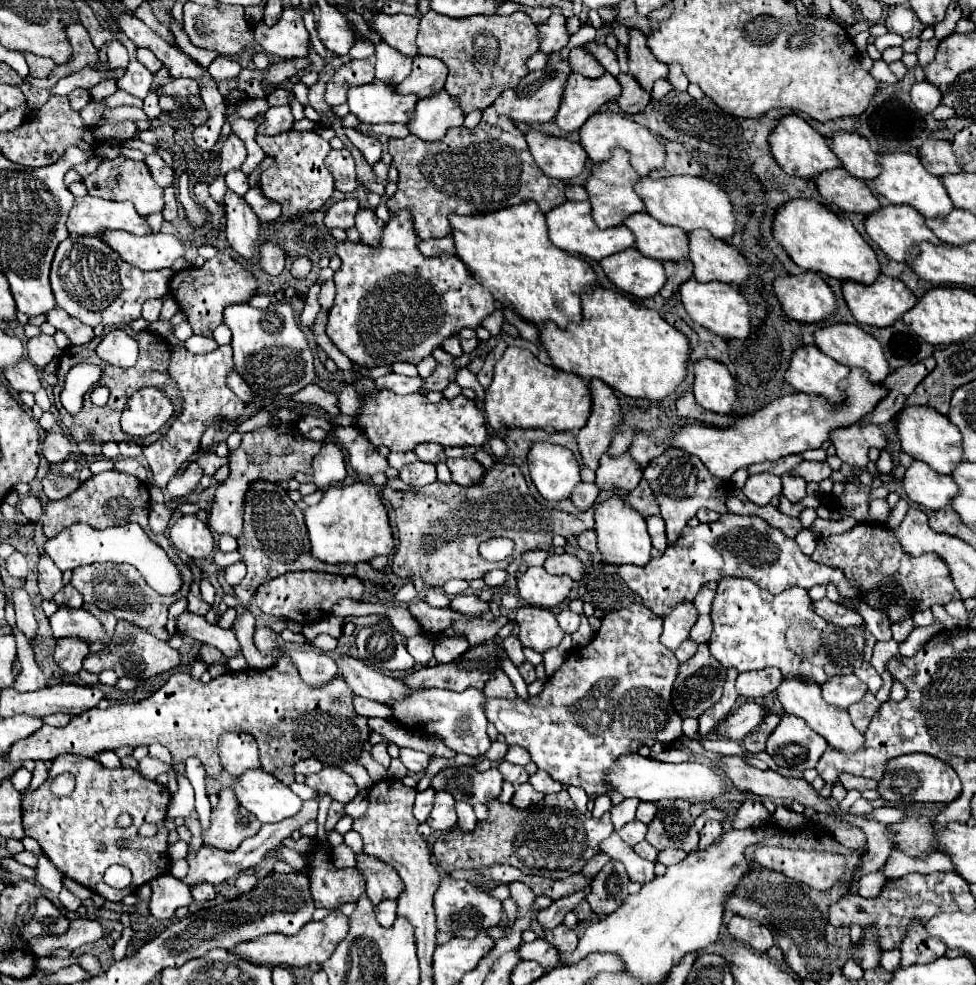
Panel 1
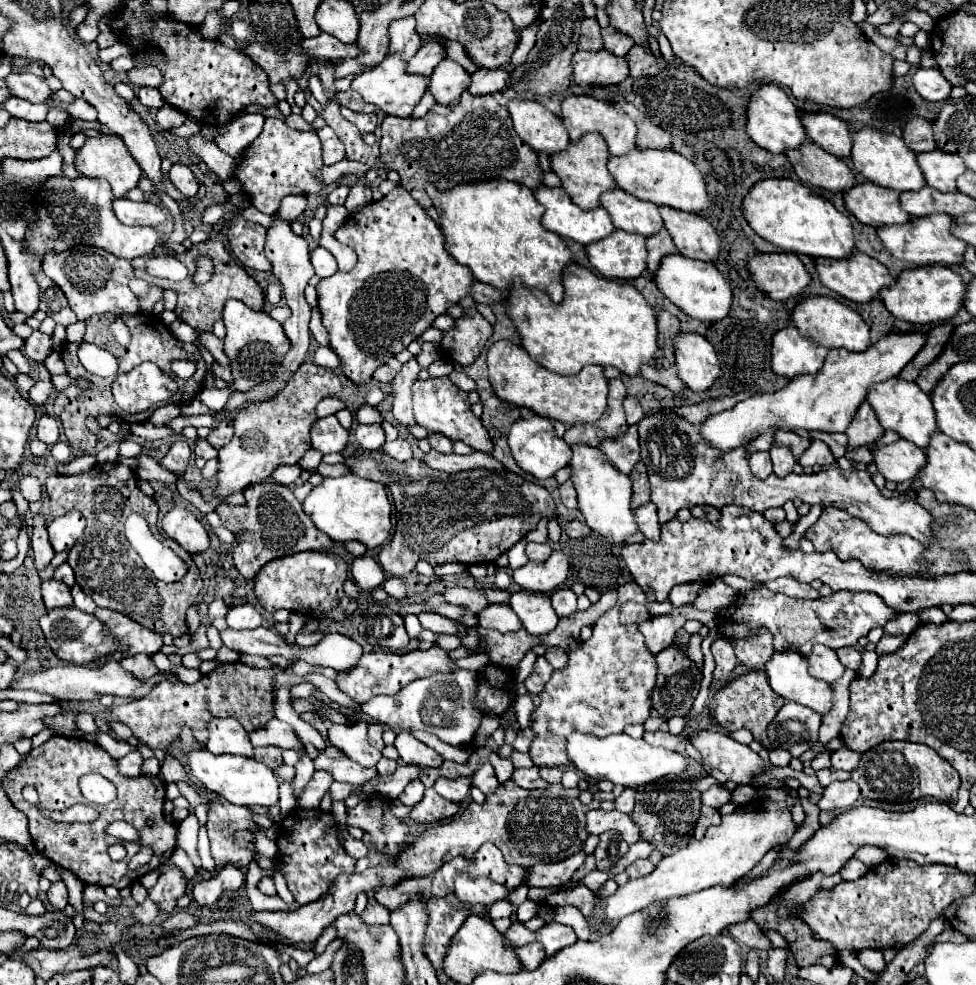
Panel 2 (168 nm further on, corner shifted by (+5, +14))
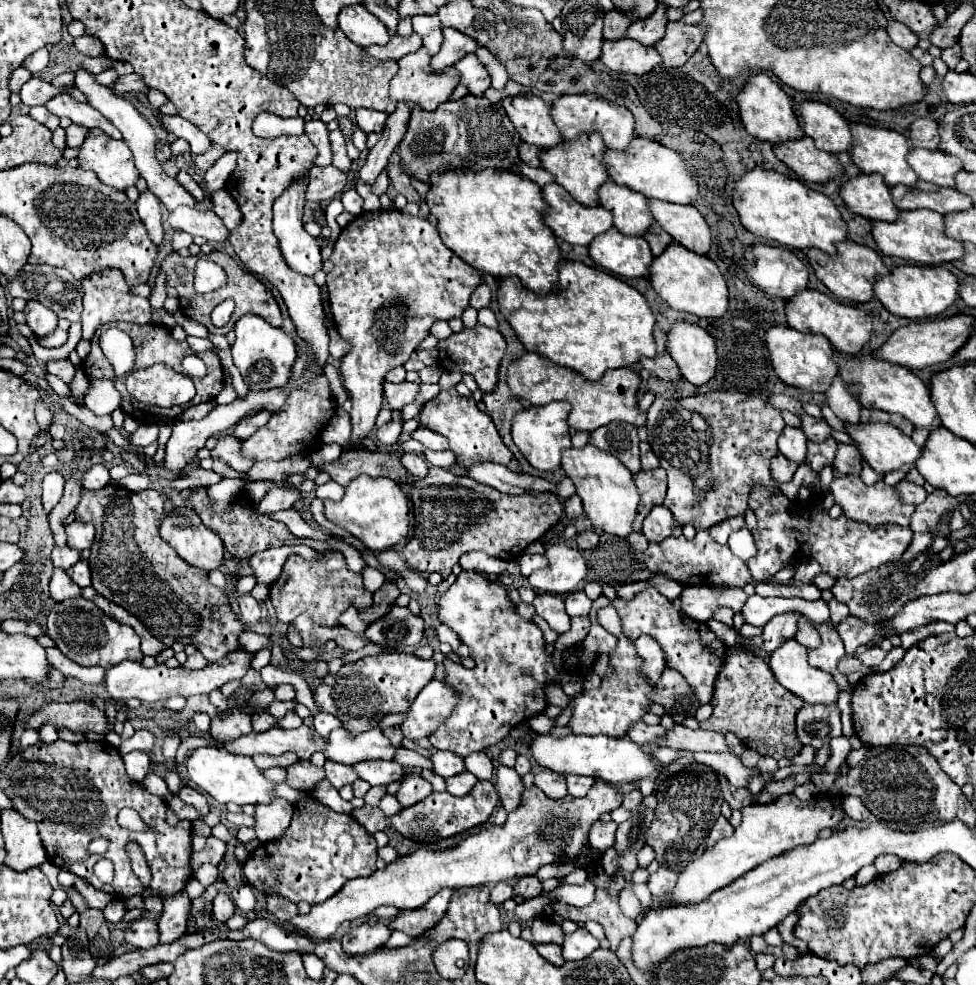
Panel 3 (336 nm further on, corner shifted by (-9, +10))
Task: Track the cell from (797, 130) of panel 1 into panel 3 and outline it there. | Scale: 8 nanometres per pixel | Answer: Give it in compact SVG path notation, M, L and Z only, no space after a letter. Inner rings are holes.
M758 73L754 77L748 79L746 87L742 89L742 93L736 97L738 101L738 107L740 107L740 117L742 117L742 123L746 127L746 131L760 139L760 141L768 141L772 145L776 143L784 143L784 141L798 141L802 139L802 125L794 113L794 107L792 107L792 101L790 97L782 91L782 87L772 81L770 75L766 73Z

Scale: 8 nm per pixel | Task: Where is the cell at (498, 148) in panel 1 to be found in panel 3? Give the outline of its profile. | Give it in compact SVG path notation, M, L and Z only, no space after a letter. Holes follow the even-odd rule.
M466 95L458 101L446 101L436 111L428 113L418 107L412 109L408 131L398 145L402 169L424 183L430 183L432 173L442 171L484 171L500 169L520 173L518 149L522 137L514 129L510 117L498 103L490 103L486 97Z

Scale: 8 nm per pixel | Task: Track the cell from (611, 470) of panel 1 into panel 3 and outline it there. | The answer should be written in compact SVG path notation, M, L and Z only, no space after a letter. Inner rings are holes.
M640 443L640 463L642 463L644 471L658 467L658 457L652 453L648 443Z

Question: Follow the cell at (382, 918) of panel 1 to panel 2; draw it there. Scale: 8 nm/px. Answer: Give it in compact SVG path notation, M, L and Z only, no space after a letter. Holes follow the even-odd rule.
M370 897L366 909L362 911L360 917L362 917L362 921L364 921L366 925L386 925L390 913L388 913L386 909L382 909L382 905L376 905L376 899Z

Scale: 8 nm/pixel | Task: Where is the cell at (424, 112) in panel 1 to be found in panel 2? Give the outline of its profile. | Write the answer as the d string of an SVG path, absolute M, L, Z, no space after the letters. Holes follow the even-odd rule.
M444 59L438 63L434 73L430 75L430 87L428 91L434 95L434 99L442 105L450 105L458 101L460 93L468 89L470 75L452 59Z

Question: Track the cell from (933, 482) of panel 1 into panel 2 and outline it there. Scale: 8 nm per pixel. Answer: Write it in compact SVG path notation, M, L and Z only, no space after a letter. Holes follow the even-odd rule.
M898 439L890 445L876 443L870 453L878 473L882 473L886 481L894 483L916 479L920 467L926 461L926 453L906 439Z

